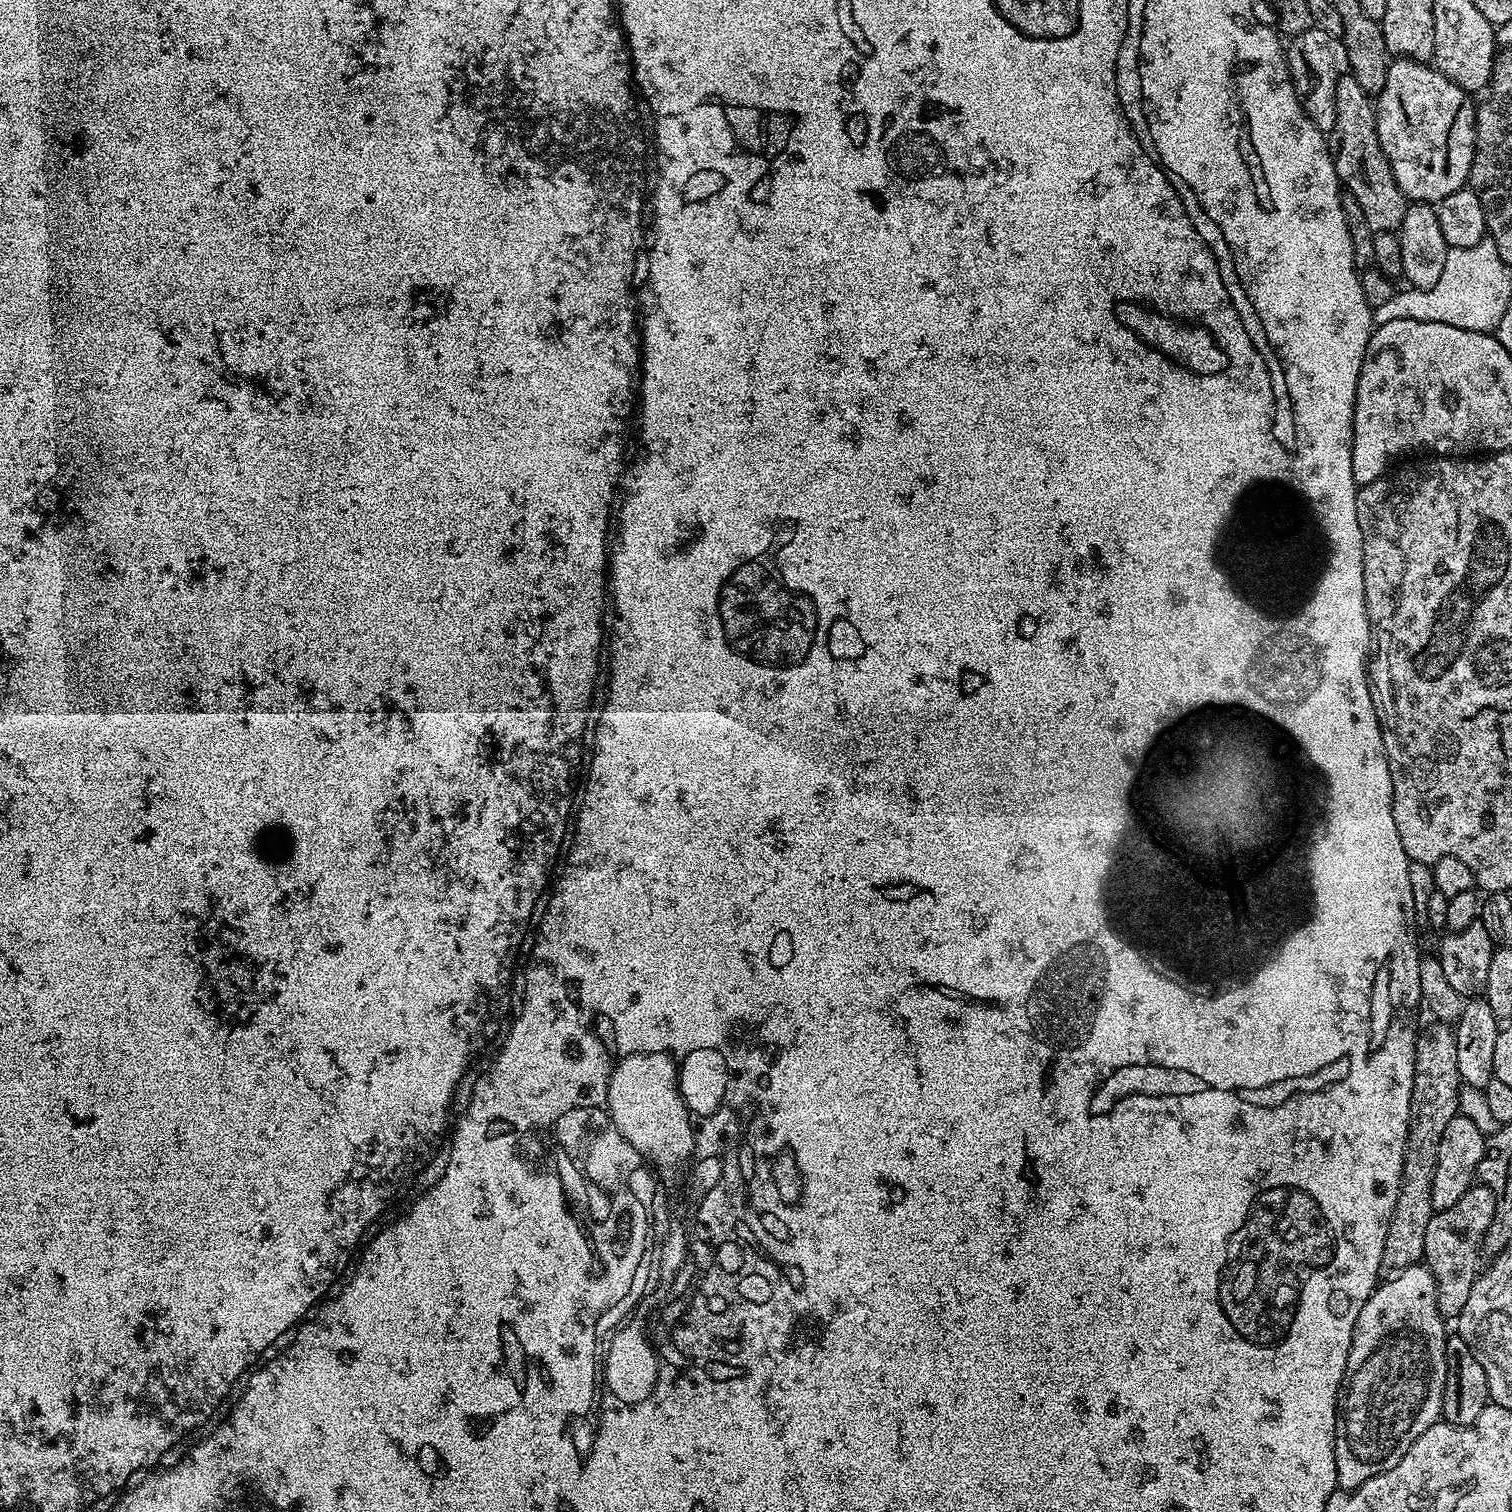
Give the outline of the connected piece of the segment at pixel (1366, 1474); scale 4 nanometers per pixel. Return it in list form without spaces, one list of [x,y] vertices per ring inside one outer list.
[[[1423,1263],[1412,1264],[1387,1279],[1377,1283],[1358,1314],[1344,1380],[1336,1398],[1334,1462],[1336,1483],[1344,1490],[1362,1486],[1362,1482],[1398,1466],[1402,1454],[1406,1454],[1430,1426],[1437,1424],[1444,1411],[1442,1398],[1448,1373],[1448,1336],[1444,1332],[1445,1317],[1438,1310],[1432,1270]]]

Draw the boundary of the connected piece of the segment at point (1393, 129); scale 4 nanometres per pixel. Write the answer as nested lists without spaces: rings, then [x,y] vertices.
[[[1399,57],[1393,59],[1386,70],[1386,86],[1375,97],[1376,129],[1378,142],[1390,162],[1394,182],[1410,202],[1418,204],[1439,204],[1446,194],[1468,184],[1470,166],[1474,162],[1476,149],[1476,110],[1473,97],[1450,78],[1436,71],[1433,65],[1414,59]]]

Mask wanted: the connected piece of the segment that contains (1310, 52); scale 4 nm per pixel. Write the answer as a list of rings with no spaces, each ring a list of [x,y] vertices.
[[[1315,26],[1287,41],[1288,69],[1304,106],[1304,113],[1314,122],[1314,126],[1325,134],[1331,132],[1336,117],[1334,90],[1338,82],[1348,72],[1348,55],[1343,39]]]

